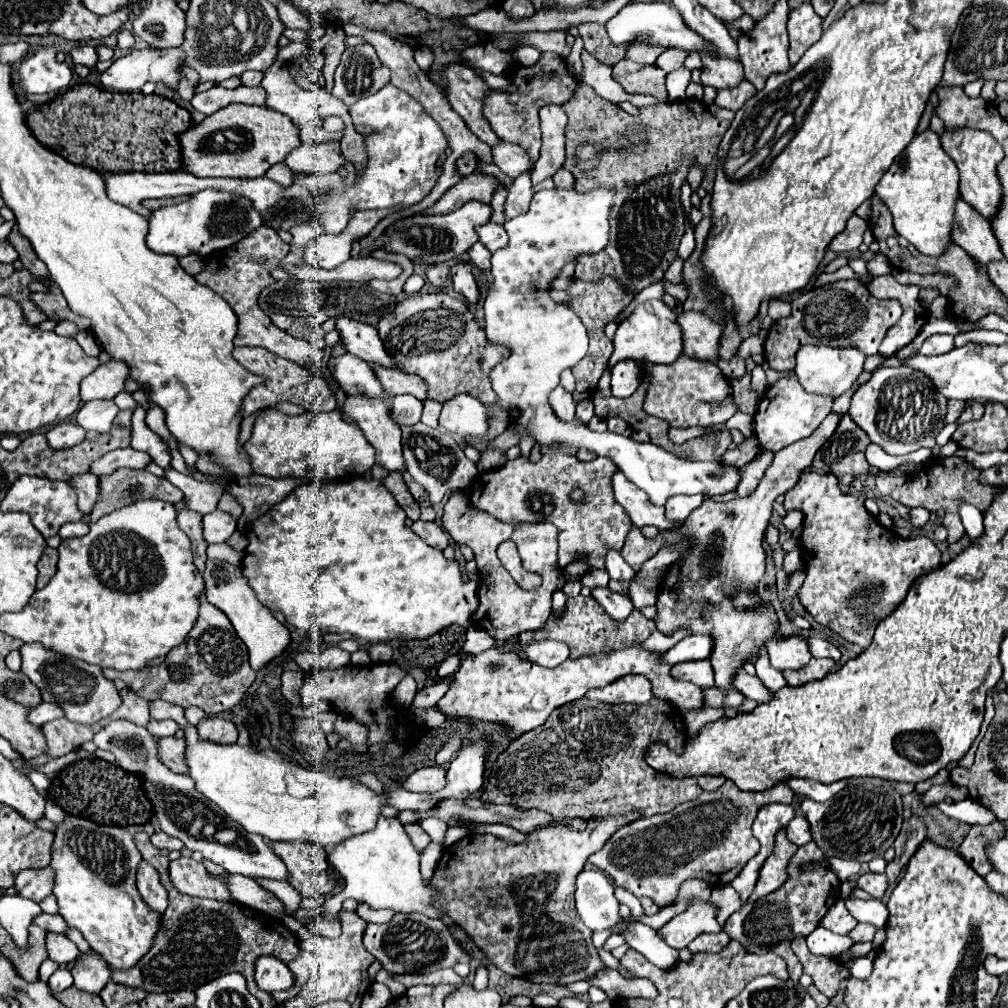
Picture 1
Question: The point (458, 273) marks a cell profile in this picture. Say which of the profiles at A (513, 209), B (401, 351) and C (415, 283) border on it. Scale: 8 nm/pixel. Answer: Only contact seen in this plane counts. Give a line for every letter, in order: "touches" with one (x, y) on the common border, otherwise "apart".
A: apart
B: touches (463, 299)
C: apart

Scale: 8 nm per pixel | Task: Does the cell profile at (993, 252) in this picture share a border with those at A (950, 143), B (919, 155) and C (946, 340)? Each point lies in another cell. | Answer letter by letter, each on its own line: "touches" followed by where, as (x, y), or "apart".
A: touches (974, 208)
B: touches (952, 218)
C: apart

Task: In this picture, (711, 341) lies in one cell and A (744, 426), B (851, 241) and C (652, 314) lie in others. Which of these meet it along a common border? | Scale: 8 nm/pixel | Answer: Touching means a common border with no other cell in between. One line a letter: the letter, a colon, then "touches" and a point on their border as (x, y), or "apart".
A: apart
B: apart
C: touches (680, 333)

